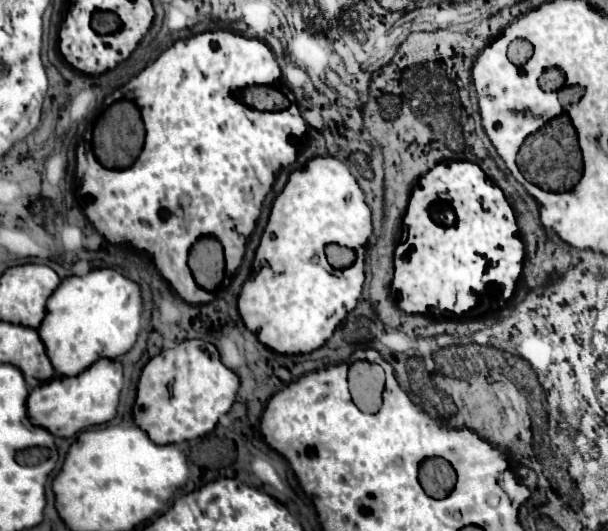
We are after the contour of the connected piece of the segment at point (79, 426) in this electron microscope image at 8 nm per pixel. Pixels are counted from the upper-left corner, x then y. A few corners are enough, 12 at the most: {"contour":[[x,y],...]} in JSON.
{"contour":[[100,359],[32,389],[28,415],[72,437],[116,415],[122,365]]}

